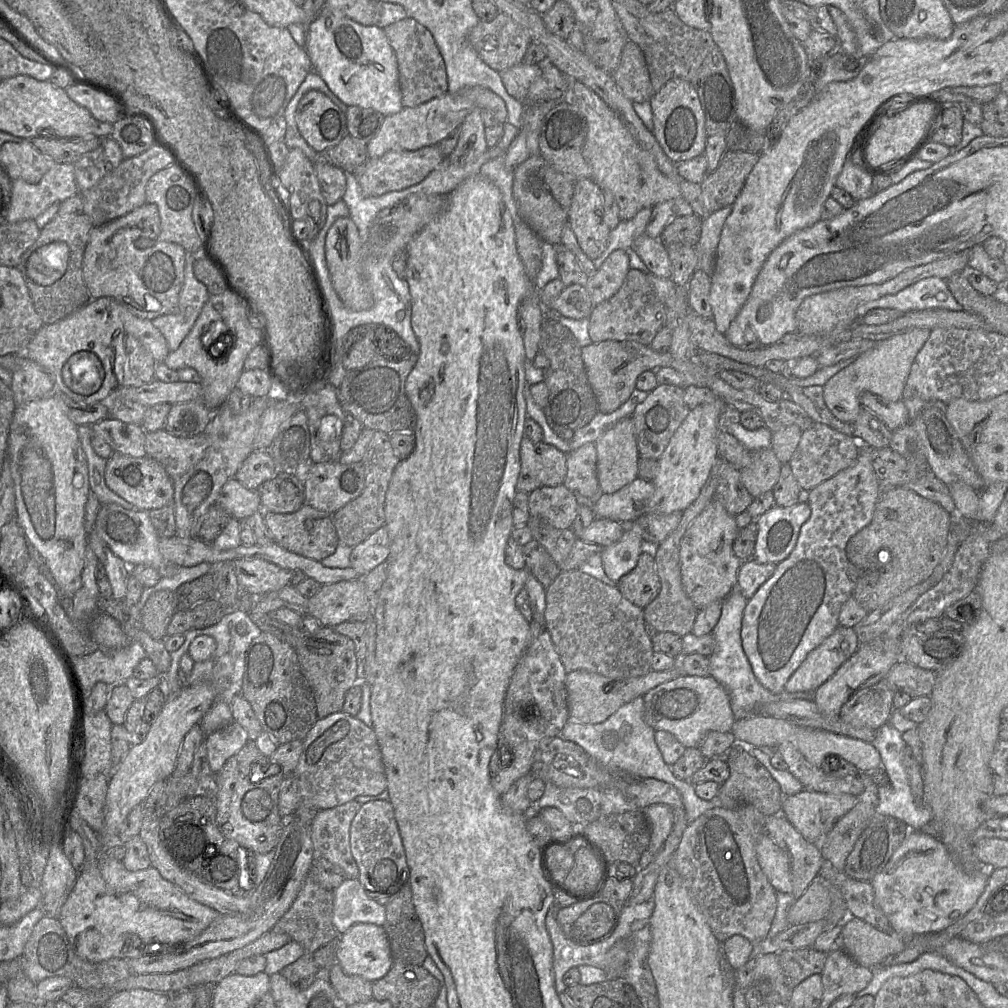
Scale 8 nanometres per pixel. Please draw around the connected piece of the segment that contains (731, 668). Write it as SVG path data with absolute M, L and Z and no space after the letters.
M736 587L723 600L720 619L711 632L716 646L708 656L709 674L727 690L735 720L740 720L757 713L758 709L765 704L786 701L781 696L775 695L760 684L743 650L741 628L747 601L749 599L746 599Z

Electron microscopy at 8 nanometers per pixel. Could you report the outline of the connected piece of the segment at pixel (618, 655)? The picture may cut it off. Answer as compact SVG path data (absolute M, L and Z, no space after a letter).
M579 569L562 571L546 589L544 627L567 674L585 670L614 679L644 676L650 671L654 654L652 640L645 628L643 609L623 597L617 587L582 573Z

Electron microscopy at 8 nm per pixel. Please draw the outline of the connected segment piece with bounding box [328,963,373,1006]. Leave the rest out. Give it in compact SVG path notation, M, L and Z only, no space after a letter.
M339 963L328 969L328 979L338 997L348 1006L373 999L372 982L345 973Z

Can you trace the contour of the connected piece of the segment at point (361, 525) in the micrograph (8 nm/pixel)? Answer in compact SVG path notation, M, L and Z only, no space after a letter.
M375 430L361 461L365 469L365 487L357 498L333 514L333 523L340 543L354 547L384 525L386 492L400 460L391 445L390 434Z

